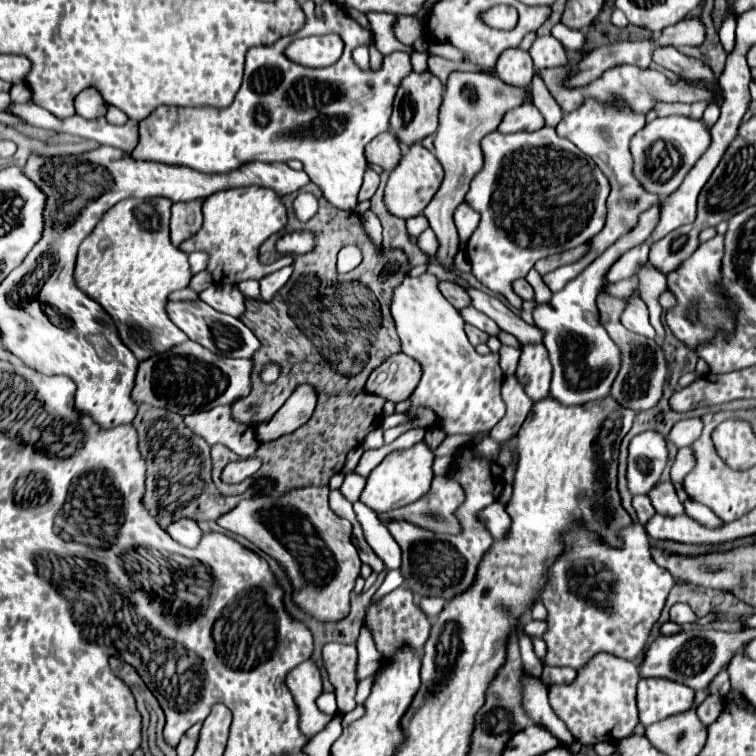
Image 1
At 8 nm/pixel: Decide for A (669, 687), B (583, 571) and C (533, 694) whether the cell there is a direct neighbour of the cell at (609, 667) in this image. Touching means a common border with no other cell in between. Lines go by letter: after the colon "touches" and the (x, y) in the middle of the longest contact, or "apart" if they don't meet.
A: touches (636, 701)
B: touches (611, 654)
C: touches (559, 716)

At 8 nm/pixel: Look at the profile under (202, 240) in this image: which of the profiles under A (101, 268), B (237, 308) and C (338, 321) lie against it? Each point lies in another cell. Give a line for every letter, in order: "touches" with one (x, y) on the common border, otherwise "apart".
A: touches (181, 250)
B: touches (226, 283)
C: touches (286, 213)

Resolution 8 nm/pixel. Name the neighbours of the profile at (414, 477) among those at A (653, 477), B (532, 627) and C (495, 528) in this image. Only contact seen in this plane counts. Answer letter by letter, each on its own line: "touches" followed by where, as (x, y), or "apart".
A: apart
B: apart
C: apart

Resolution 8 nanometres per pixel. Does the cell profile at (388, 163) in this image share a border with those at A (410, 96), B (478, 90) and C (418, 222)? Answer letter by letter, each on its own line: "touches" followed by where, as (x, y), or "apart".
A: touches (396, 137)
B: apart
C: apart

